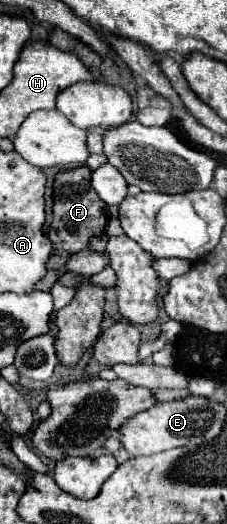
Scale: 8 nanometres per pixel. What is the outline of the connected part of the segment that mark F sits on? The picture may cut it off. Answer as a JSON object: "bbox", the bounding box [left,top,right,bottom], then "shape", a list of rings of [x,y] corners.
{"bbox":[36,166,108,290],"shape":[[[76,166],[72,170],[62,170],[56,174],[54,182],[54,218],[52,218],[52,234],[50,240],[54,242],[54,258],[48,262],[48,274],[36,284],[38,290],[50,290],[54,282],[66,272],[64,262],[68,262],[68,254],[76,254],[80,250],[88,250],[90,240],[100,236],[106,228],[108,216],[104,212],[104,202],[100,202],[96,190],[90,184],[92,170],[88,166]]]}

